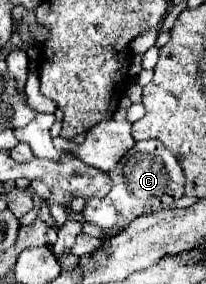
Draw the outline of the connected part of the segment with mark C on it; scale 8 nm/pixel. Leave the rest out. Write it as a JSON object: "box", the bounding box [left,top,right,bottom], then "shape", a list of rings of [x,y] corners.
{"box":[83,140,185,246],"shape":[[[143,140],[137,142],[123,158],[117,162],[115,170],[109,172],[113,186],[105,198],[91,198],[85,204],[83,218],[85,222],[97,226],[99,230],[107,232],[103,238],[103,246],[115,234],[119,234],[125,226],[129,226],[137,216],[153,214],[157,210],[169,210],[175,200],[183,198],[185,188],[185,174],[177,162],[177,158],[161,146],[161,142]]]}

